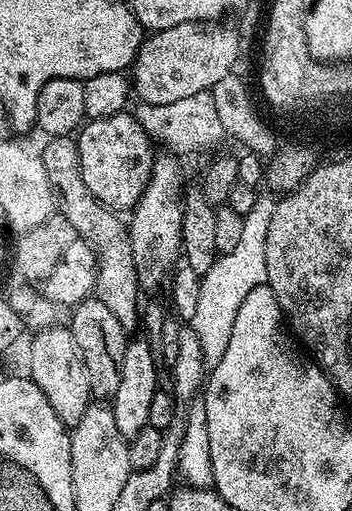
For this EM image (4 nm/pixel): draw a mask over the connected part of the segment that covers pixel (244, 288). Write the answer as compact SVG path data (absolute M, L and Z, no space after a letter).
M269 193L257 195L254 208L243 215L242 237L229 254L220 254L215 264L199 279L198 304L190 327L201 344L205 367L211 368L222 360L226 348L230 344L230 332L234 328L234 316L238 316L238 308L242 308L242 300L254 292L254 288L265 285L266 276L266 232L270 228L270 220L274 216L277 201Z

